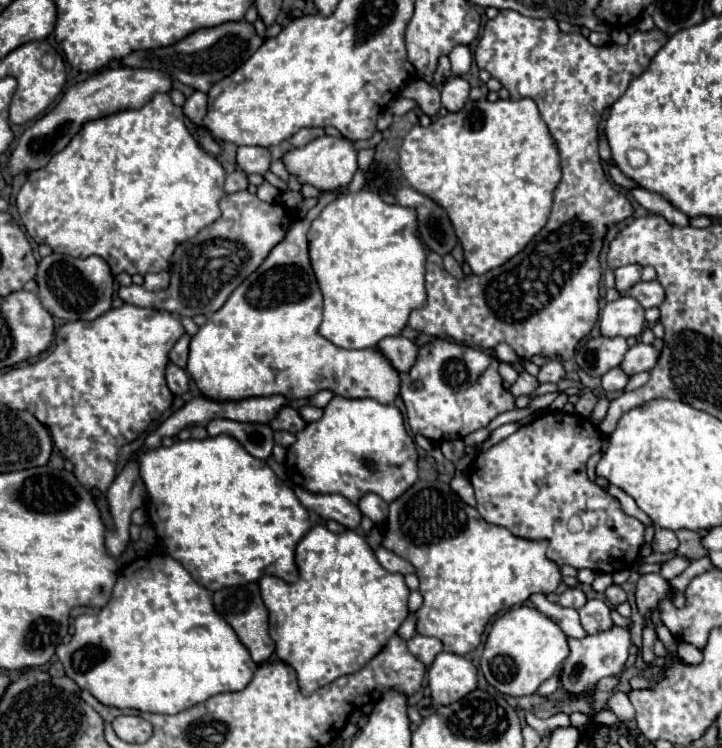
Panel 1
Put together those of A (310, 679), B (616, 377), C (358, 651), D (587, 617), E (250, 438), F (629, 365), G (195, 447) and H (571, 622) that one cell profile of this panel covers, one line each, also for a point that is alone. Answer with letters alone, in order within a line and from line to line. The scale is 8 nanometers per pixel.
A C
B
D
E
F
G
H

